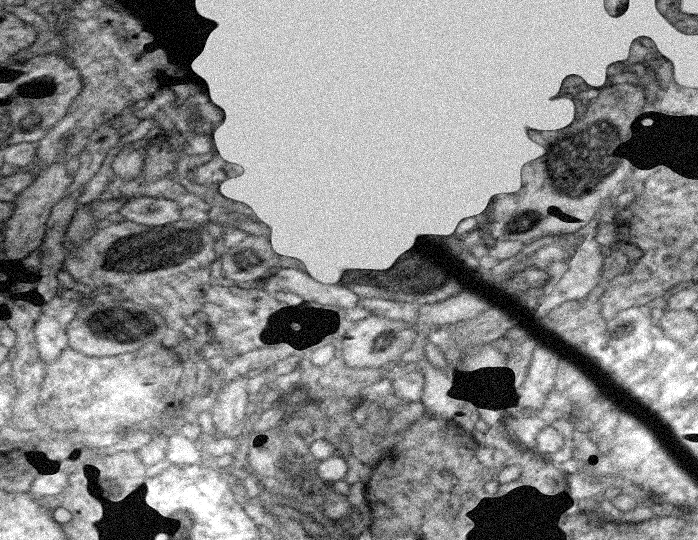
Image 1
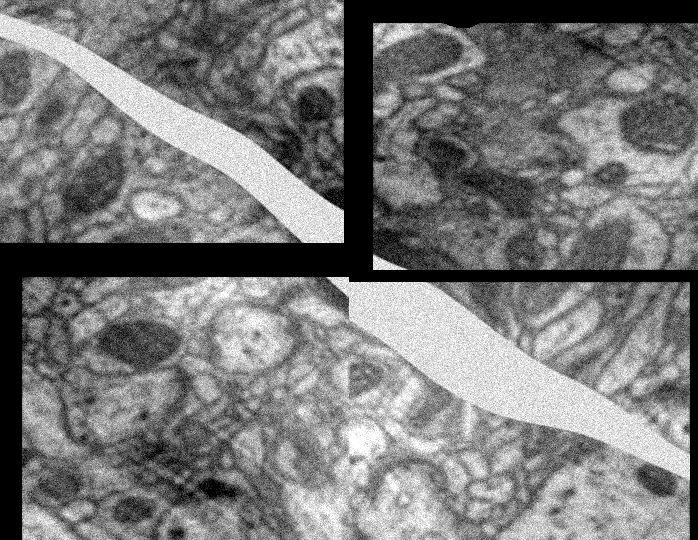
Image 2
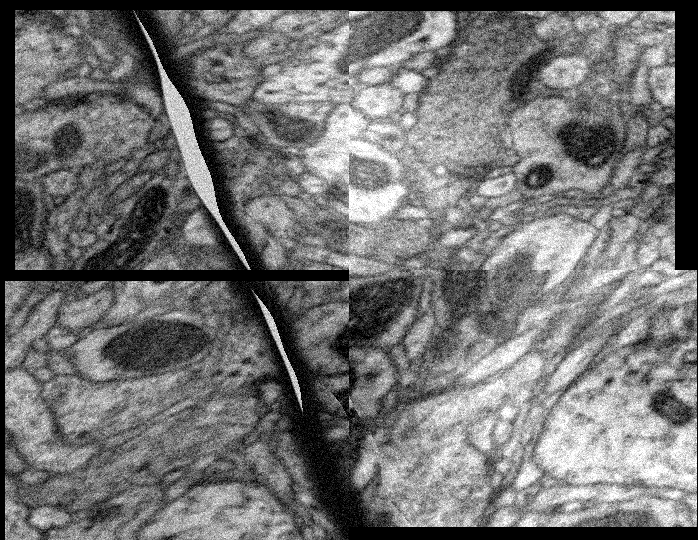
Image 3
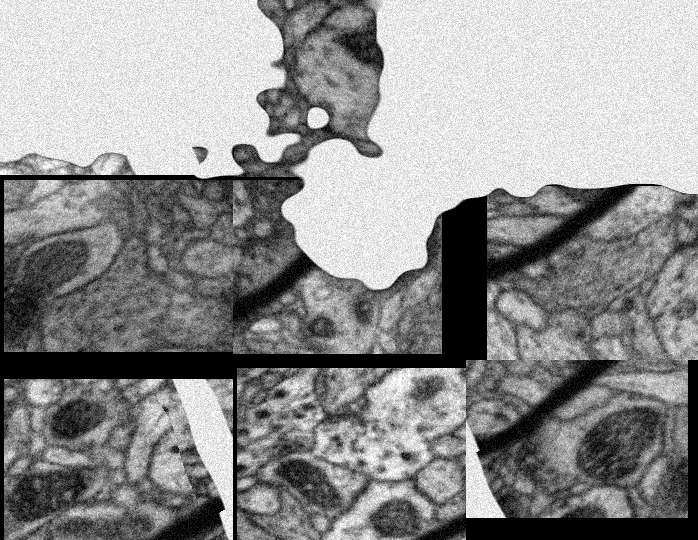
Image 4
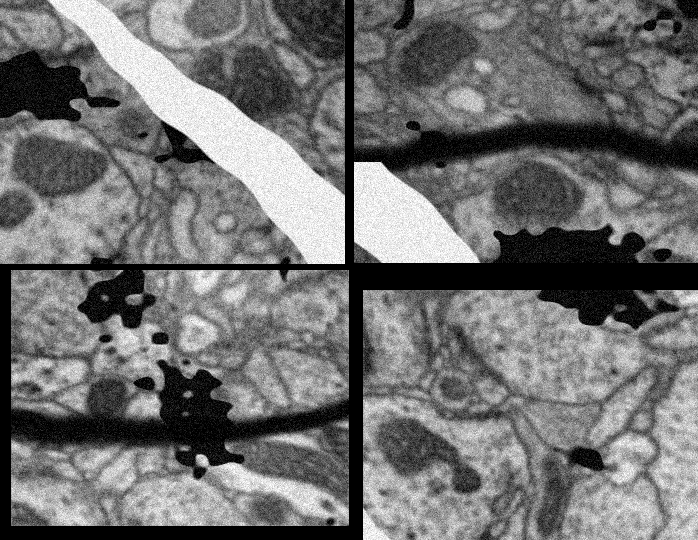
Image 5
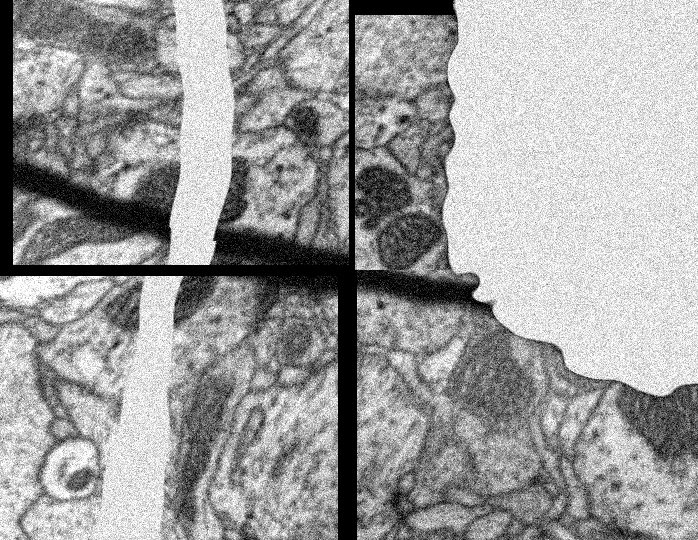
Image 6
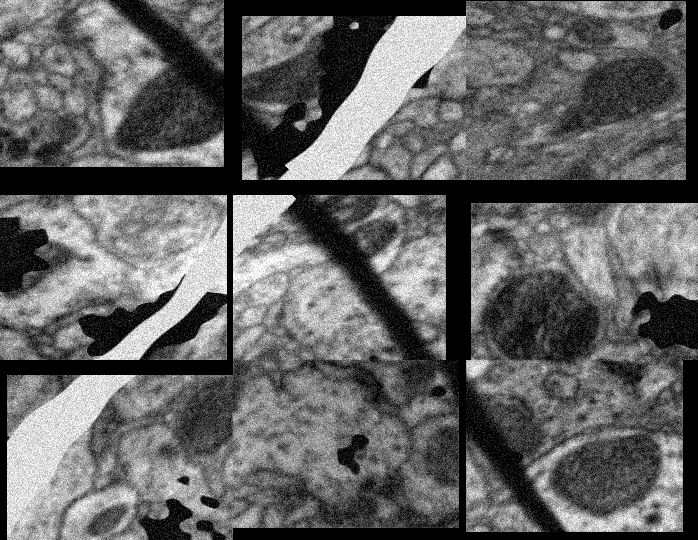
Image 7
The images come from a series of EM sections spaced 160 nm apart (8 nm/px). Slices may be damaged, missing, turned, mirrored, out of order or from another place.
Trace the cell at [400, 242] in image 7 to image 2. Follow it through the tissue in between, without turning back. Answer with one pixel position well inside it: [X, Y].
[403, 179]

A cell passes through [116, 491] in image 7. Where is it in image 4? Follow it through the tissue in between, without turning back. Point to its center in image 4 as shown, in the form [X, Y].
[519, 308]

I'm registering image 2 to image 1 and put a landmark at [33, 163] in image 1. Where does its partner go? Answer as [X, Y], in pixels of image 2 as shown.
[19, 142]

